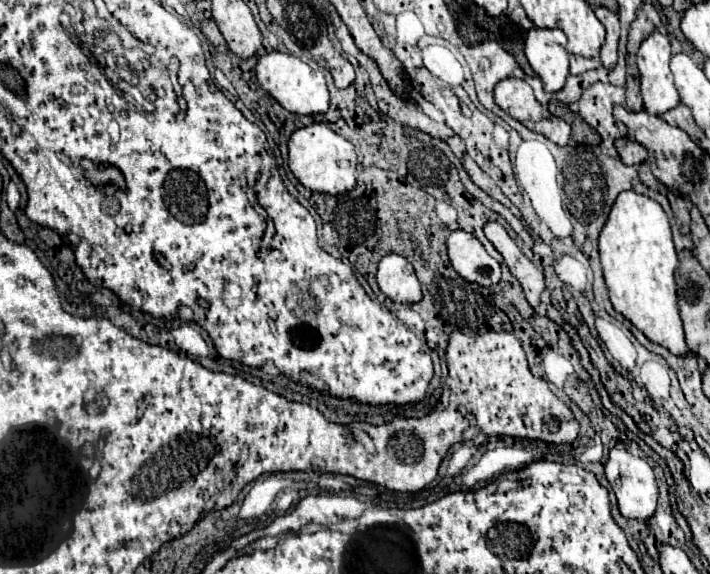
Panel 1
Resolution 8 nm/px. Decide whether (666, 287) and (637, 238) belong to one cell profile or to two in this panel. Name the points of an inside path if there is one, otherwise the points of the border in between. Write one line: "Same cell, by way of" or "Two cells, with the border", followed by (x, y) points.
Same cell, by way of (656, 294)

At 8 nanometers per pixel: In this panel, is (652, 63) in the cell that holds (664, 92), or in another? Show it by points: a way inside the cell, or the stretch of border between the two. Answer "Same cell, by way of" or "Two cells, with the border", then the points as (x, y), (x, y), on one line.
Same cell, by way of (660, 75)

